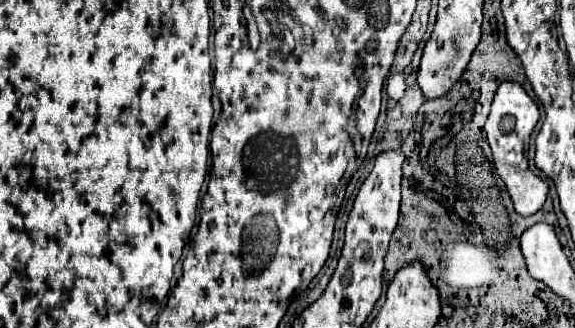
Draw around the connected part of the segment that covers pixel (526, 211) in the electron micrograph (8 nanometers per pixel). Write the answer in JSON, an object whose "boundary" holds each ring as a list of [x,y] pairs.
{"boundary":[[[502,82],[498,86],[484,130],[488,134],[488,144],[492,148],[496,172],[504,180],[508,194],[514,202],[514,210],[520,216],[536,214],[544,206],[548,196],[548,184],[530,170],[528,158],[526,158],[528,140],[538,120],[540,120],[540,110],[536,102],[526,94],[526,90],[518,82]]]}

